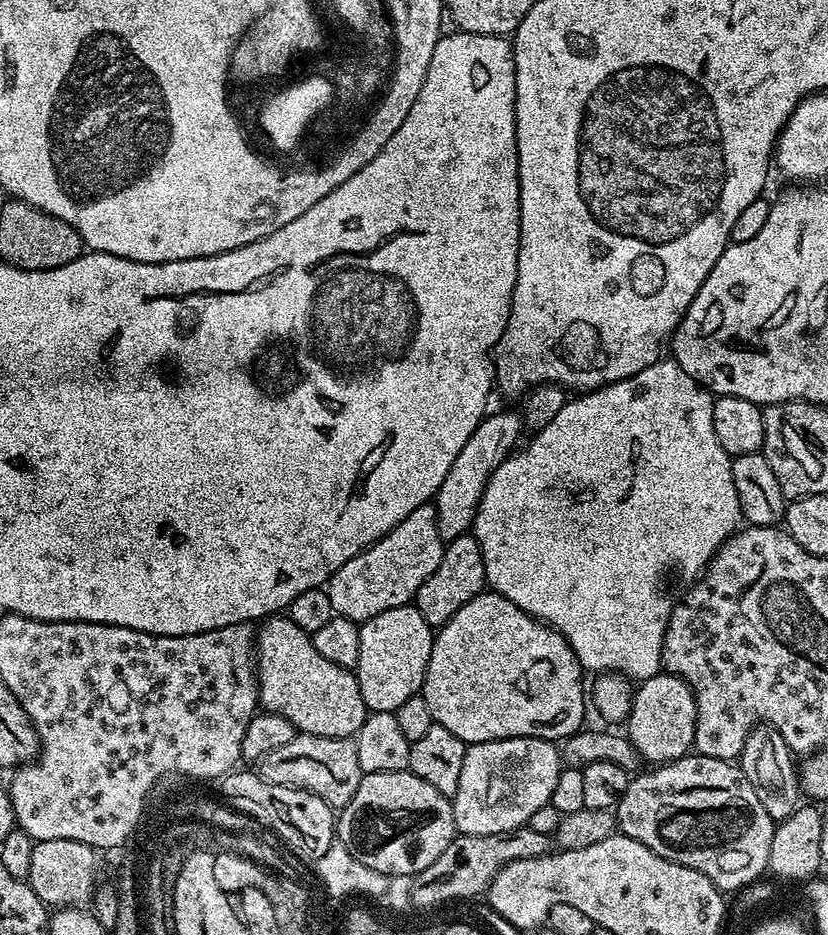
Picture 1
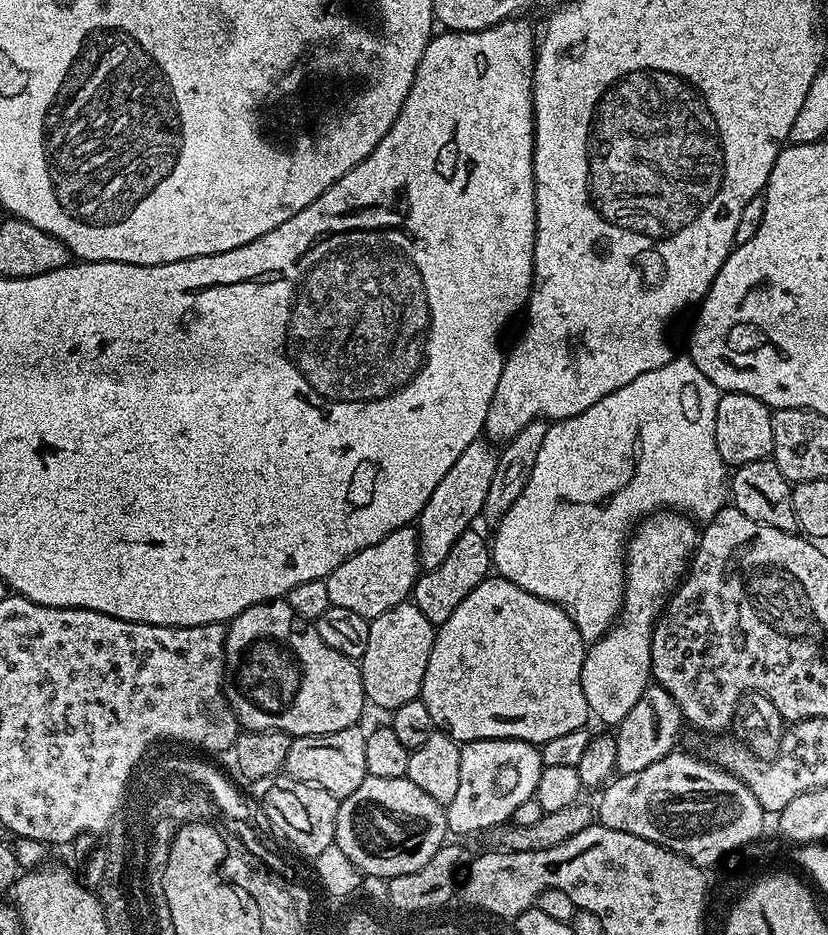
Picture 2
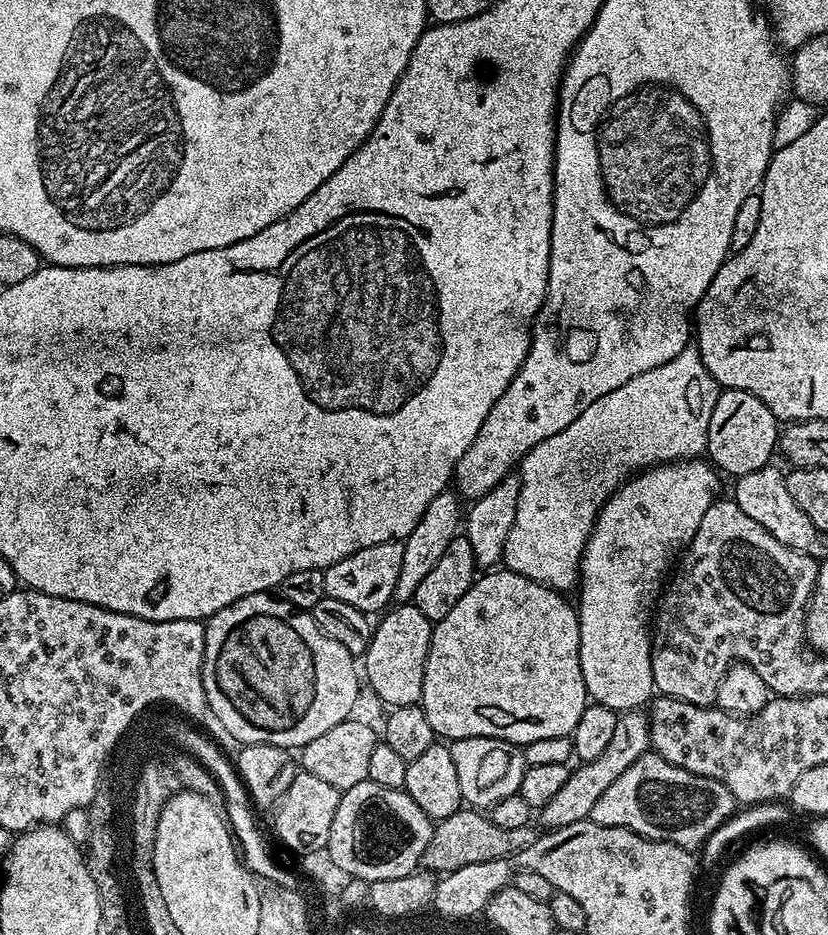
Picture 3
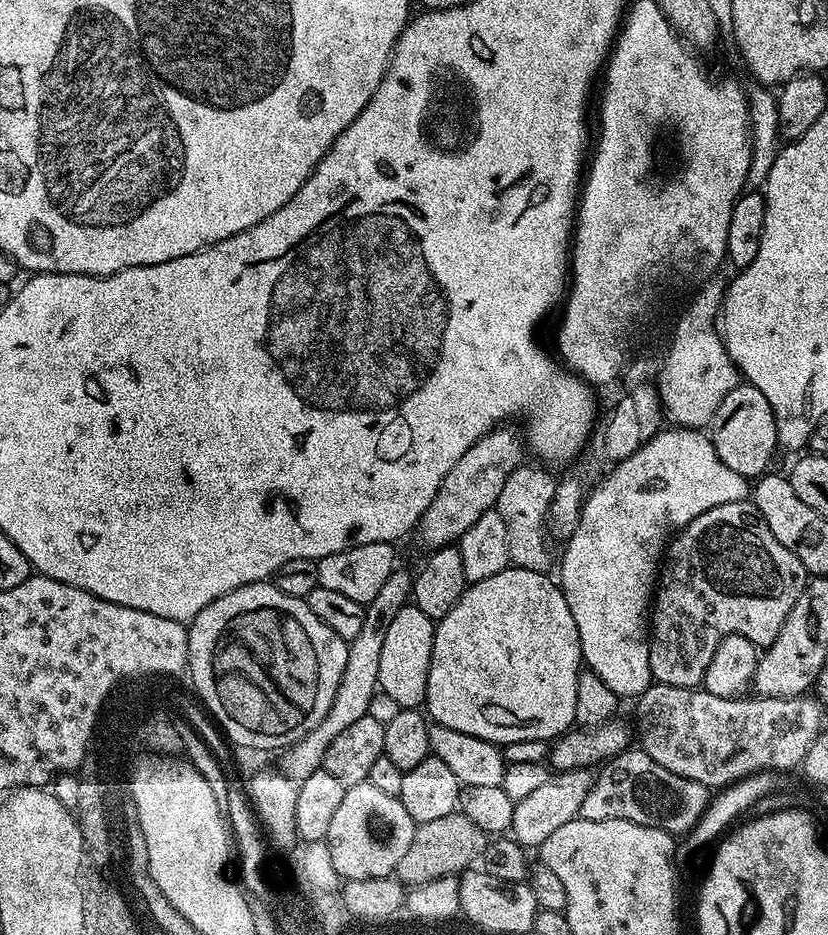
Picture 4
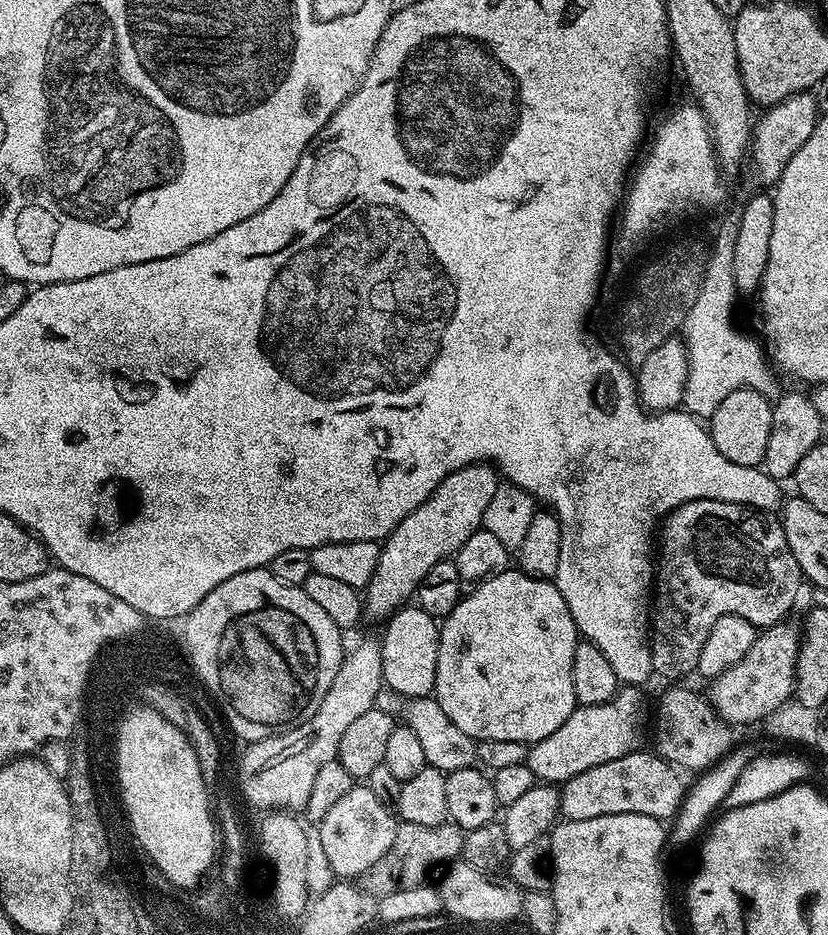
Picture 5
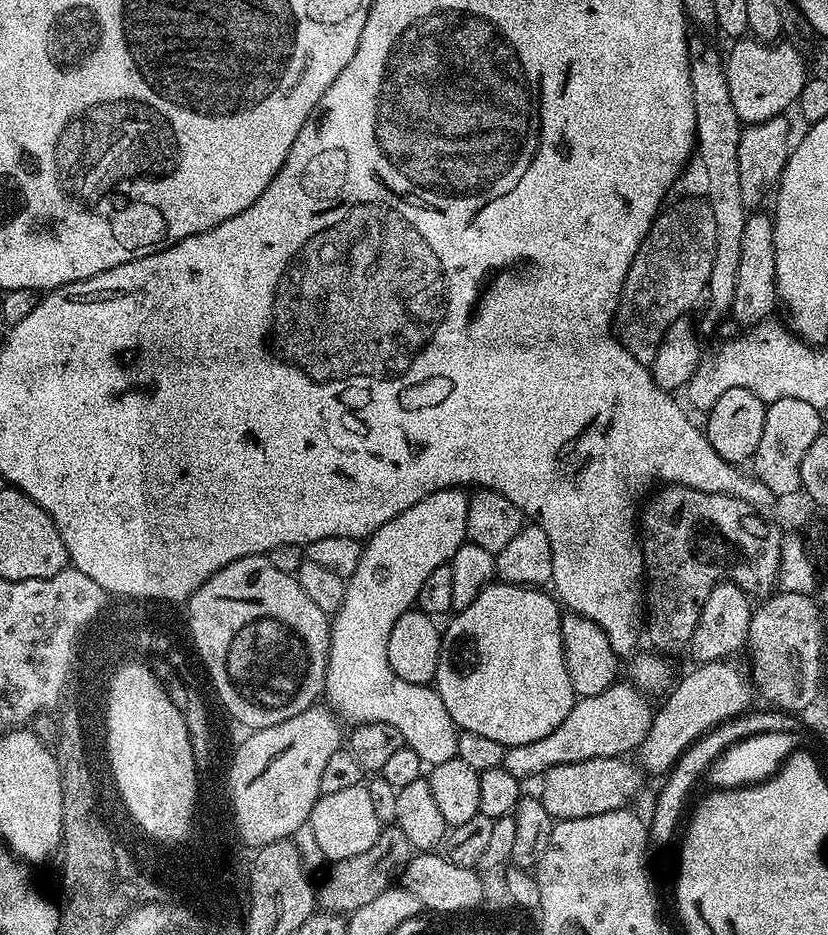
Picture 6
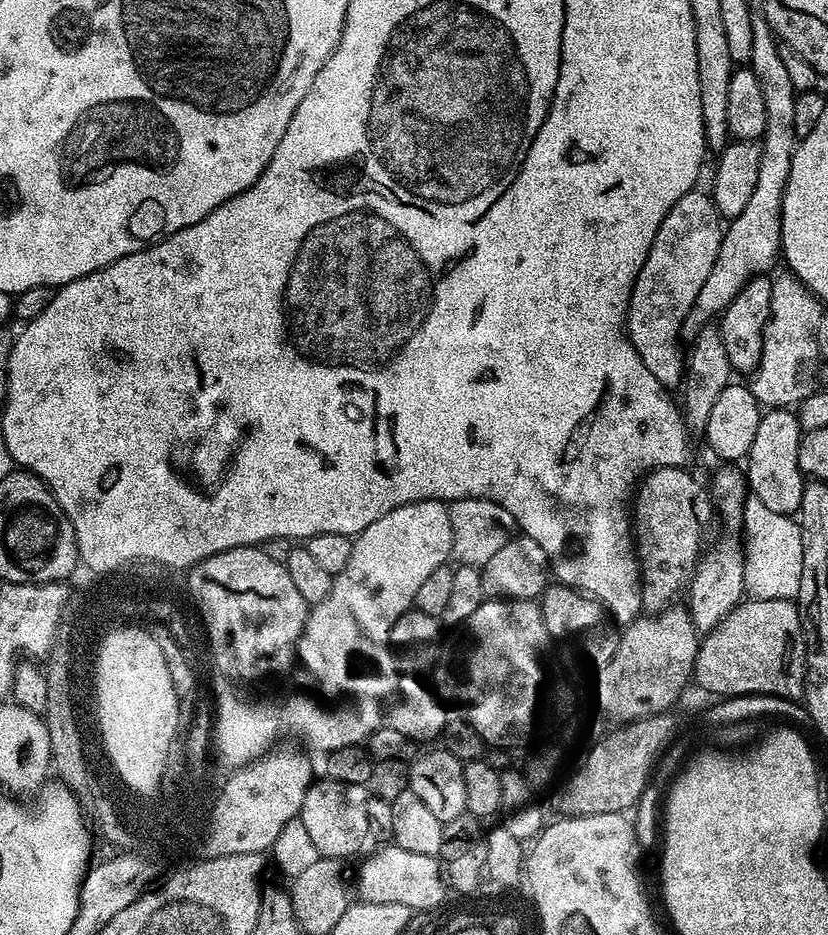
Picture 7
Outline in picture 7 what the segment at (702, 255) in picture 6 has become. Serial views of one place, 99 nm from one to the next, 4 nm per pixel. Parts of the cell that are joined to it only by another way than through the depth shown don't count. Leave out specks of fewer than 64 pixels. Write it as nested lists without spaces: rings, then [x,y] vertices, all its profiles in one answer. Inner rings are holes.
[[[693,190],[682,194],[682,198],[674,202],[674,210],[670,210],[662,226],[658,226],[658,234],[654,234],[650,254],[646,254],[646,262],[642,262],[642,270],[634,282],[634,290],[628,300],[626,335],[631,340],[634,350],[638,350],[642,362],[646,362],[646,370],[650,370],[650,374],[654,374],[654,378],[658,378],[658,382],[669,390],[675,389],[675,384],[677,387],[686,375],[686,352],[685,349],[680,349],[681,324],[687,312],[694,306],[702,284],[710,275],[726,229],[711,195],[707,191],[700,191]]]

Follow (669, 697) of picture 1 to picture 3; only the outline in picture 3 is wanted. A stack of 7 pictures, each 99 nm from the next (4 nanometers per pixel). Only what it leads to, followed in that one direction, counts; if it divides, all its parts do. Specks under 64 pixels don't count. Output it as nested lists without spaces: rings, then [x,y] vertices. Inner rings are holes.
[[[640,712],[623,713],[619,715],[618,725],[614,735],[610,738],[609,745],[602,750],[596,759],[585,761],[574,768],[566,780],[565,785],[550,798],[550,802],[539,809],[538,816],[544,828],[551,830],[562,826],[573,825],[574,822],[589,819],[595,802],[602,796],[603,791],[622,774],[623,770],[633,765],[644,753],[649,751],[651,740],[647,717]]]

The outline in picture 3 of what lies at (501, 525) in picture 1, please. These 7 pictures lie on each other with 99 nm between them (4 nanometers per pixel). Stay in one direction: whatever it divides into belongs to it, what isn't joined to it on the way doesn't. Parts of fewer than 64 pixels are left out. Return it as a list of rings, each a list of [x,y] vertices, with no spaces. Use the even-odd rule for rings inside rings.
[[[689,346],[678,358],[670,358],[670,362],[638,374],[638,378],[630,378],[626,386],[602,394],[566,430],[558,430],[558,434],[538,442],[518,465],[520,493],[512,529],[506,538],[503,567],[547,584],[561,594],[567,593],[567,588],[575,589],[580,578],[580,559],[596,525],[597,511],[633,474],[677,460],[703,457],[708,451],[710,414],[714,414],[721,391],[710,370],[706,370],[699,351]]]

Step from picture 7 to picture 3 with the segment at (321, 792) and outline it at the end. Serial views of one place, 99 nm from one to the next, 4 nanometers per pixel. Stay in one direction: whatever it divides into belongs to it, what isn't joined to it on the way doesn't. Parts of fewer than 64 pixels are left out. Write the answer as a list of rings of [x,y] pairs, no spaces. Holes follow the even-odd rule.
[[[369,780],[358,782],[358,786],[343,789],[338,810],[334,814],[334,822],[330,825],[328,853],[334,858],[334,863],[342,866],[349,877],[373,880],[386,878],[402,878],[421,867],[426,846],[430,846],[434,821],[419,807],[414,798],[398,788],[378,786]]]

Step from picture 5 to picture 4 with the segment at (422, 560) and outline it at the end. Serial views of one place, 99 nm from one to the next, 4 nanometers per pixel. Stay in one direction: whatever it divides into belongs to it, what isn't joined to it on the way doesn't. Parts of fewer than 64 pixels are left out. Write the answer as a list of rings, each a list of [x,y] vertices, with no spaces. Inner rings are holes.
[[[497,426],[478,438],[478,442],[474,442],[474,446],[470,446],[470,450],[458,458],[450,474],[442,478],[438,494],[434,494],[418,525],[420,540],[425,544],[425,549],[435,550],[455,545],[460,536],[466,534],[466,530],[470,530],[478,518],[482,518],[482,514],[495,509],[506,478],[515,468],[520,467],[526,456],[526,444],[521,433],[519,436],[514,429],[508,427],[512,426]]]

